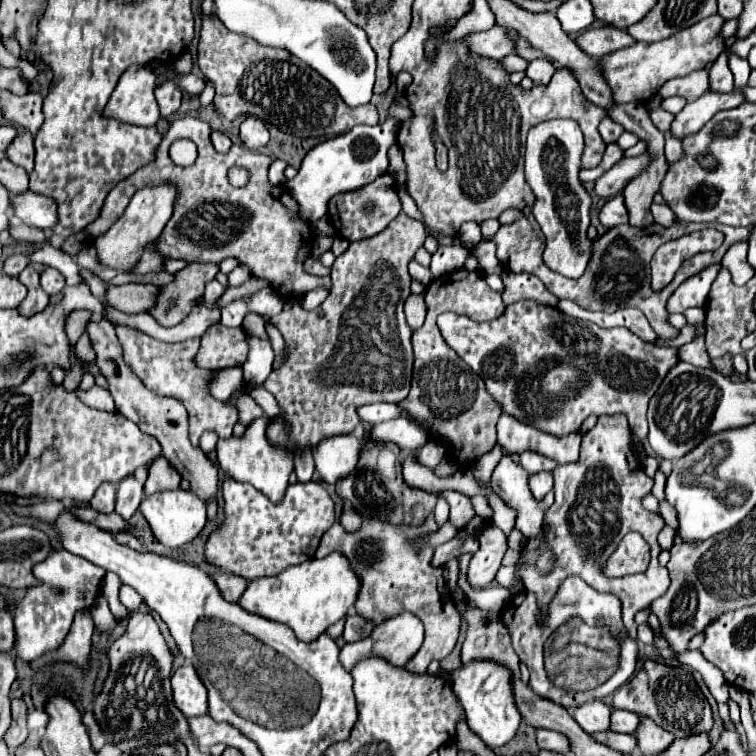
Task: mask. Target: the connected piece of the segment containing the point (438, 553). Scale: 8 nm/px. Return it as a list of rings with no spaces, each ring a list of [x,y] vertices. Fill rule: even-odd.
[[[451,539],[449,543],[443,543],[435,549],[433,553],[433,565],[441,567],[445,561],[463,555],[463,553],[475,553],[479,549],[479,541],[477,539]]]

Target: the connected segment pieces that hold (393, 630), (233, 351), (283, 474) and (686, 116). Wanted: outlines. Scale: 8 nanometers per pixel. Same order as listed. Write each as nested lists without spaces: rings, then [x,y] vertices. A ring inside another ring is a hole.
[[[401,613],[397,617],[391,617],[385,623],[377,625],[371,631],[369,637],[365,637],[365,639],[361,639],[357,643],[347,643],[341,649],[341,653],[339,653],[339,661],[343,663],[343,667],[347,671],[351,671],[355,663],[359,663],[359,661],[363,661],[367,657],[383,657],[391,665],[403,667],[417,653],[417,649],[421,647],[421,643],[423,643],[423,623],[415,615],[411,615],[411,613]]]
[[[213,323],[201,335],[201,347],[195,361],[203,369],[227,369],[242,366],[247,359],[249,343],[247,331],[243,327],[231,329],[221,323]]]
[[[259,417],[251,425],[247,425],[247,429],[241,437],[233,435],[229,439],[219,439],[217,441],[217,463],[221,463],[219,467],[233,479],[251,483],[265,497],[269,497],[271,503],[279,503],[279,499],[283,499],[283,495],[287,491],[287,479],[294,470],[293,454],[291,451],[273,449],[269,445],[269,441],[265,437],[267,423],[269,423],[267,417]]]
[[[739,91],[731,93],[731,95],[723,95],[723,93],[705,93],[695,101],[689,101],[683,111],[679,111],[675,115],[675,121],[671,123],[671,133],[675,133],[675,137],[683,139],[689,137],[689,133],[697,133],[699,129],[703,129],[703,125],[719,111],[723,109],[733,109],[737,105],[743,103],[743,95]]]

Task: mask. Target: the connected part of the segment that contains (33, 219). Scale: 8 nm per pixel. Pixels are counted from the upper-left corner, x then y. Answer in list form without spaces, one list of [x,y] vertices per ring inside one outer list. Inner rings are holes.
[[[25,191],[13,199],[13,211],[15,215],[31,227],[39,229],[53,229],[57,219],[57,205],[49,197],[37,195],[33,191]]]

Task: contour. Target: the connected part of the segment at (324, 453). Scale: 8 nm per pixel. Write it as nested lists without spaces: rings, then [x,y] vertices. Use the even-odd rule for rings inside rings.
[[[353,433],[321,441],[319,447],[313,451],[315,469],[321,481],[333,485],[347,477],[347,473],[351,473],[351,469],[355,469],[359,461],[359,445],[361,439]]]

